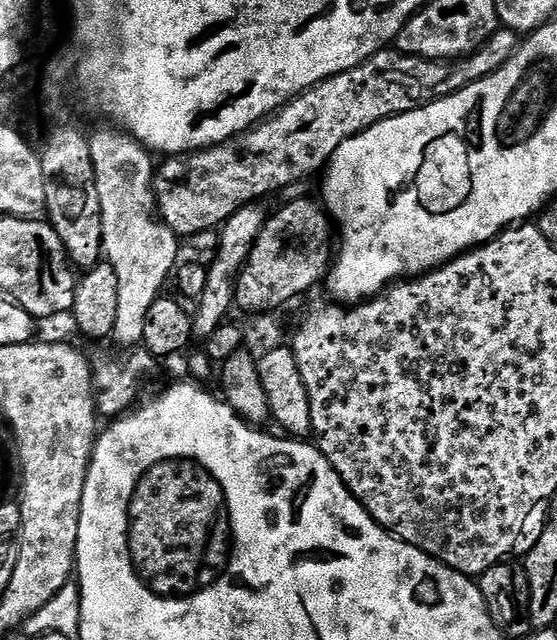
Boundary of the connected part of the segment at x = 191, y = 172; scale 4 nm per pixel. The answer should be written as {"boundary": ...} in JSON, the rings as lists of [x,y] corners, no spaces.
{"boundary":[[[500,29],[487,43],[482,47],[476,49],[471,55],[463,55],[459,59],[453,61],[448,59],[421,59],[418,55],[403,55],[397,49],[387,49],[385,51],[377,51],[371,59],[366,59],[360,65],[356,65],[354,69],[348,69],[344,73],[340,73],[331,79],[325,79],[322,83],[317,83],[316,86],[310,87],[302,95],[298,95],[290,102],[278,108],[273,115],[267,115],[261,123],[255,123],[253,127],[247,128],[246,131],[241,131],[235,135],[233,139],[225,139],[223,143],[217,143],[214,147],[205,147],[202,151],[192,151],[185,155],[171,155],[163,158],[157,164],[154,172],[154,202],[156,204],[157,214],[160,216],[163,223],[168,229],[172,229],[175,235],[185,237],[185,235],[198,235],[201,231],[210,231],[213,229],[221,228],[222,224],[230,218],[232,213],[236,213],[241,207],[246,207],[255,201],[265,200],[265,195],[270,195],[273,191],[278,191],[281,187],[290,187],[293,183],[298,183],[301,179],[309,177],[313,171],[318,172],[329,162],[331,156],[334,155],[336,149],[340,149],[340,145],[344,141],[348,141],[353,135],[359,135],[364,129],[368,129],[372,125],[376,125],[385,119],[391,119],[393,115],[403,115],[409,111],[415,111],[421,107],[426,107],[430,103],[435,103],[438,99],[448,97],[452,93],[456,93],[460,89],[464,89],[470,83],[480,81],[484,77],[488,77],[493,71],[498,69],[512,55],[514,50],[517,49],[520,42],[520,35],[517,31],[509,29]]]}

